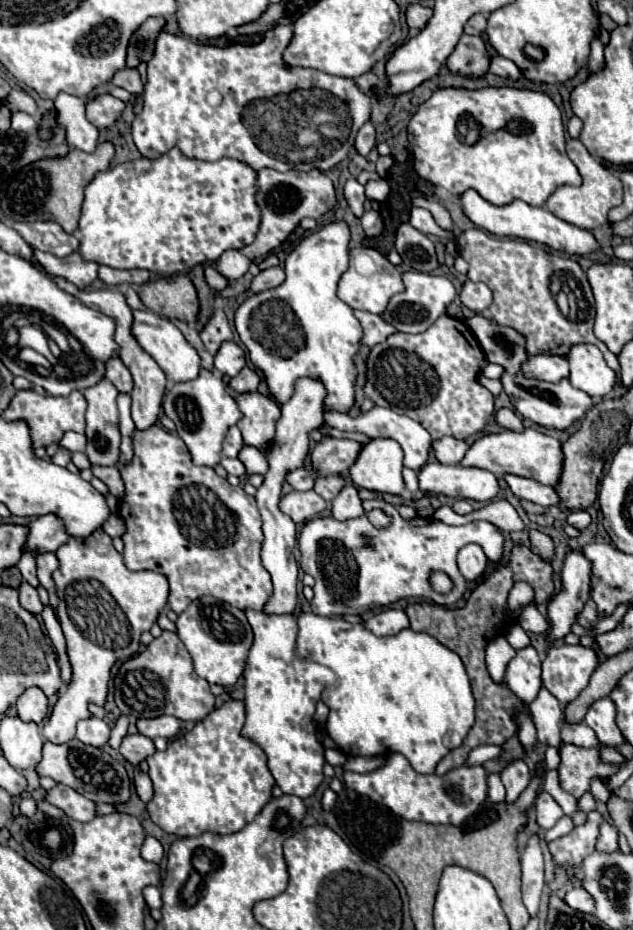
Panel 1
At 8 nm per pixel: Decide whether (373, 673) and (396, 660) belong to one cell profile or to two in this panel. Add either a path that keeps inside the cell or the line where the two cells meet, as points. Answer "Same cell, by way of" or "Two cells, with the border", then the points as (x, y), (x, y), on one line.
Same cell, by way of (386, 673)

